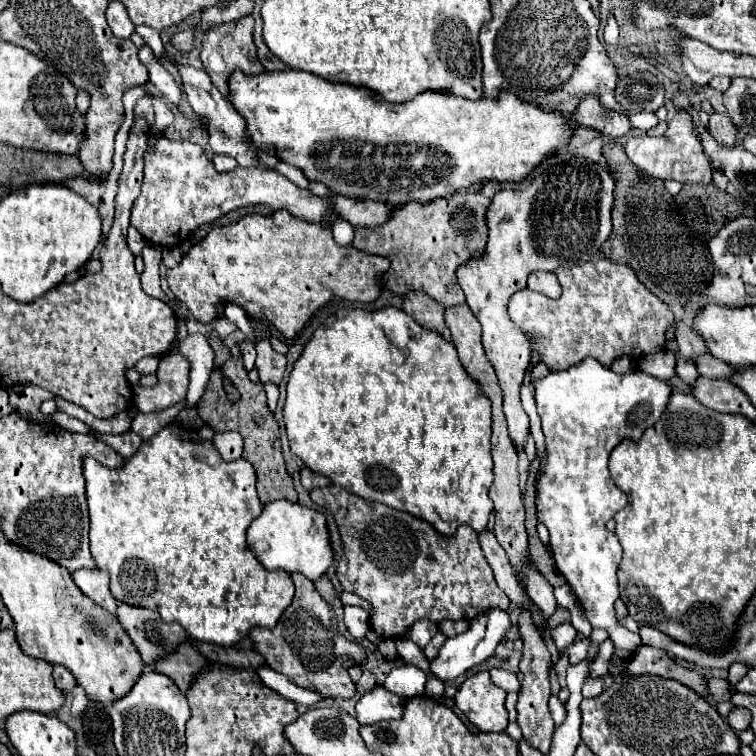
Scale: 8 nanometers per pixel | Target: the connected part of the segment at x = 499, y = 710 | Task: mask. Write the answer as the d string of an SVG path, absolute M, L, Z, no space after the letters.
M477 672L461 684L455 694L455 704L481 732L503 732L509 722L505 696L507 694L491 682L489 672Z

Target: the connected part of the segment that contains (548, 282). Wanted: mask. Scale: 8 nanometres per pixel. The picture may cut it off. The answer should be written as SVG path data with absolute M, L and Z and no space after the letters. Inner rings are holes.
M533 272L529 276L529 288L547 296L547 298L559 298L561 286L557 284L557 276L553 272Z

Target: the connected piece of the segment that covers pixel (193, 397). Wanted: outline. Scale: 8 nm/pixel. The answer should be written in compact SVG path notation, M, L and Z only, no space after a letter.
M189 334L181 344L179 352L189 360L191 366L191 382L187 392L187 404L195 406L197 400L203 396L207 386L209 374L213 370L213 350L203 334Z

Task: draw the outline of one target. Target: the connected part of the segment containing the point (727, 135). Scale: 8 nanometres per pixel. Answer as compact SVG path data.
M713 114L711 116L711 120L709 120L709 130L711 130L711 134L719 140L719 142L723 142L723 144L735 144L737 142L737 130L735 130L735 126L731 124L731 120L727 118L727 116L723 116L723 114Z

